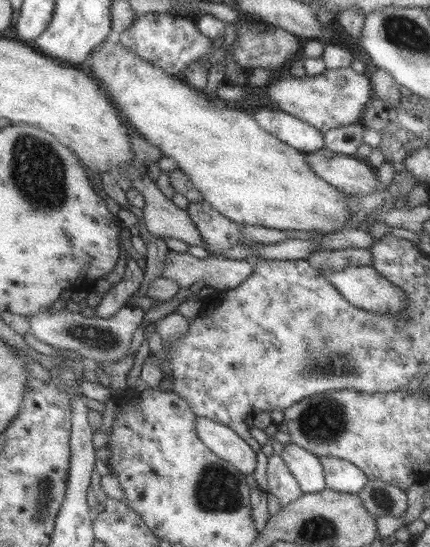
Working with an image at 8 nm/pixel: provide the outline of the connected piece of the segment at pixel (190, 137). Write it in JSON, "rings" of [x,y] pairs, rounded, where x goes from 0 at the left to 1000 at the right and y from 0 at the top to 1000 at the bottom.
{"rings":[[[260,62],[242,68],[209,93],[202,106],[205,110],[200,110],[200,121],[193,128],[214,143],[221,143],[226,152],[244,165],[263,194],[267,194],[267,199],[298,230],[305,230],[312,241],[333,250],[344,263],[363,267],[377,280],[377,285],[400,289],[409,298],[409,309],[419,309],[442,327],[447,340],[470,356],[470,364],[491,373],[495,384],[502,384],[509,391],[530,399],[530,402],[553,411],[614,413],[614,417],[637,417],[642,420],[702,420],[707,424],[737,420],[744,424],[744,430],[751,430],[795,420],[798,413],[805,413],[807,404],[821,395],[821,384],[814,384],[814,378],[805,373],[805,355],[740,325],[712,300],[702,276],[665,267],[637,247],[609,238],[588,212],[579,212],[567,205],[553,205],[553,201],[535,201],[535,197],[502,197],[493,190],[493,183],[479,183],[479,176],[470,168],[460,168],[458,161],[437,155],[430,146],[407,141],[402,135],[384,133],[381,128],[370,126],[358,115],[333,112],[321,101],[309,97],[307,90],[286,86],[274,77],[274,68],[265,68]]]}

